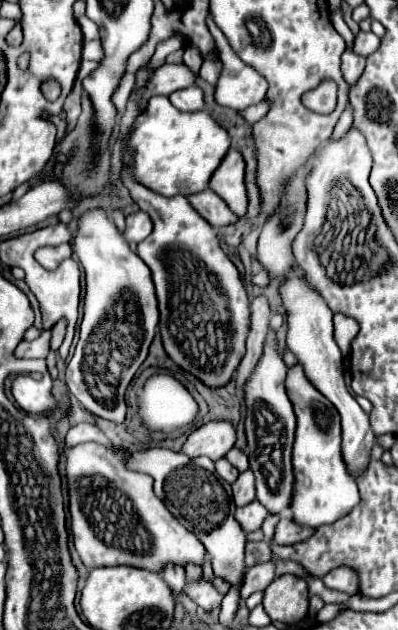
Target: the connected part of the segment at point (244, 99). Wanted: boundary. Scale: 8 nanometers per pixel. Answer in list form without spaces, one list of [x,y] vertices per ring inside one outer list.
[[[207,19],[209,31],[219,47],[219,57],[223,63],[221,75],[215,85],[215,103],[235,111],[243,111],[249,105],[261,103],[267,93],[267,81],[253,69],[247,67],[229,47],[221,29],[215,27],[213,19]]]

